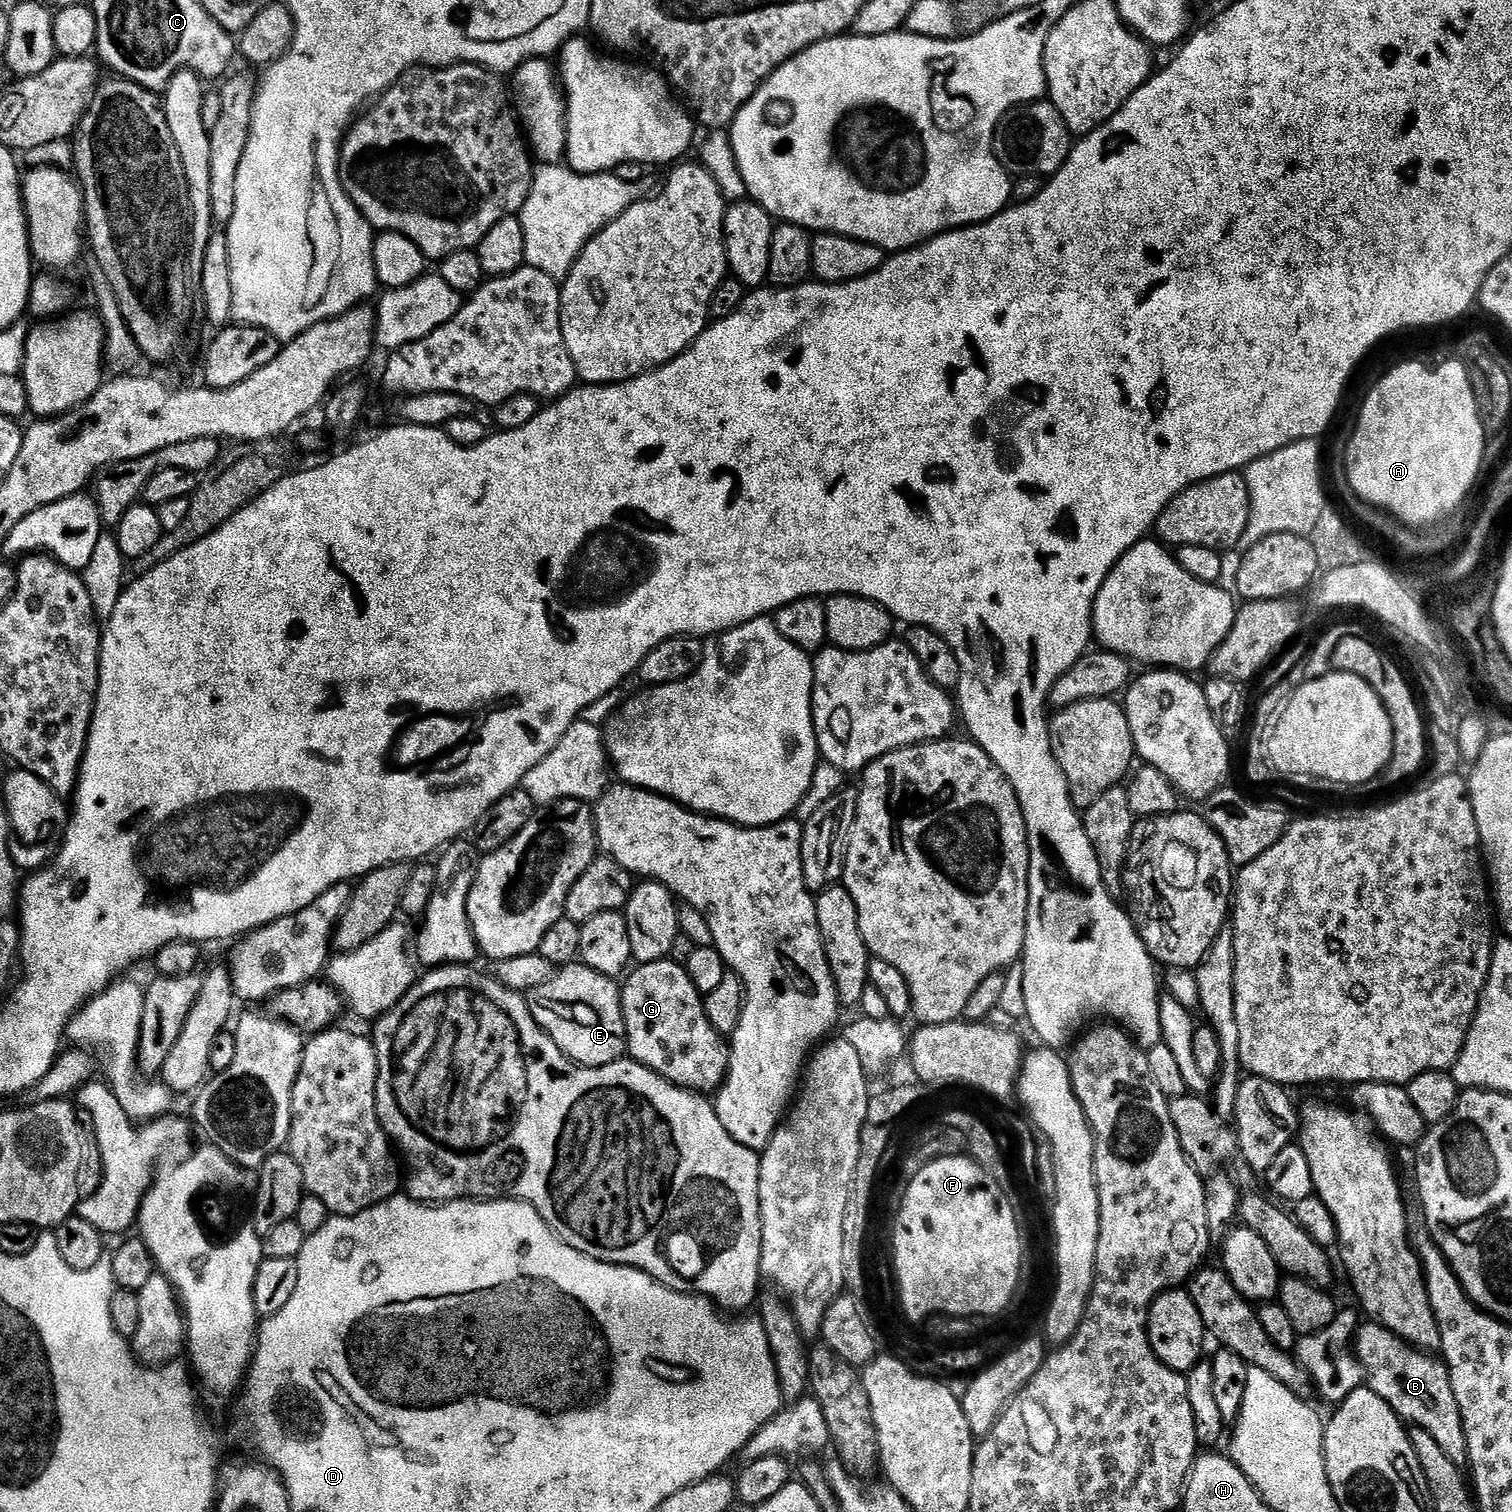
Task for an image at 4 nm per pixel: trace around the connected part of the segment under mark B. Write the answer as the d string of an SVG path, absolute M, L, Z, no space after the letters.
M1364 1322L1356 1329L1354 1341L1356 1356L1364 1368L1367 1387L1382 1398L1401 1420L1426 1430L1438 1447L1446 1453L1450 1462L1464 1466L1468 1462L1466 1430L1462 1426L1462 1414L1458 1410L1458 1398L1450 1386L1448 1365L1443 1359L1407 1344L1380 1324Z

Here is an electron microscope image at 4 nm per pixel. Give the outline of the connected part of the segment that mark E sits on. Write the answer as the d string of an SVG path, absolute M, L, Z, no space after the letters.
M577 962L561 967L556 975L550 978L550 982L527 993L526 999L528 1009L531 1010L532 1017L536 1019L540 1029L564 1051L565 1056L573 1064L586 1068L597 1068L606 1066L615 1060L625 1059L628 1050L626 1022L620 1001L621 991L621 985L613 977L598 974L587 968L582 962Z

